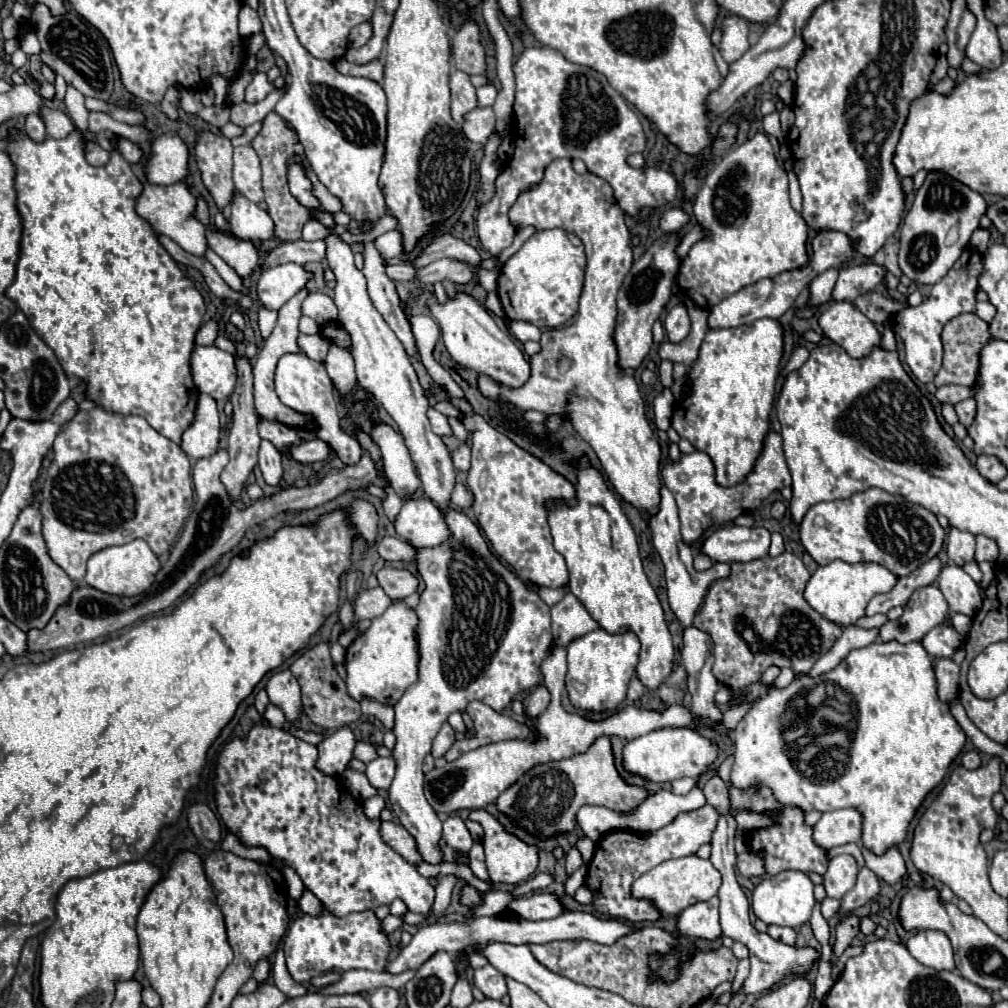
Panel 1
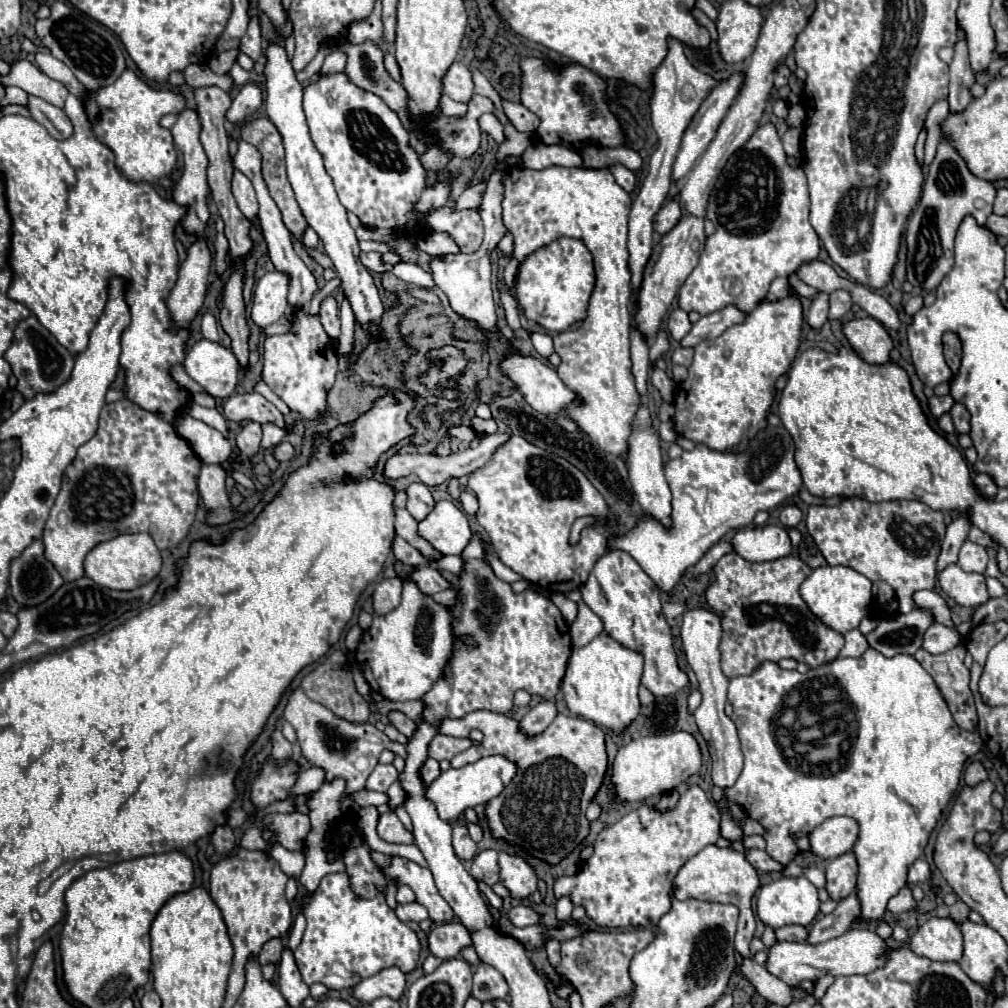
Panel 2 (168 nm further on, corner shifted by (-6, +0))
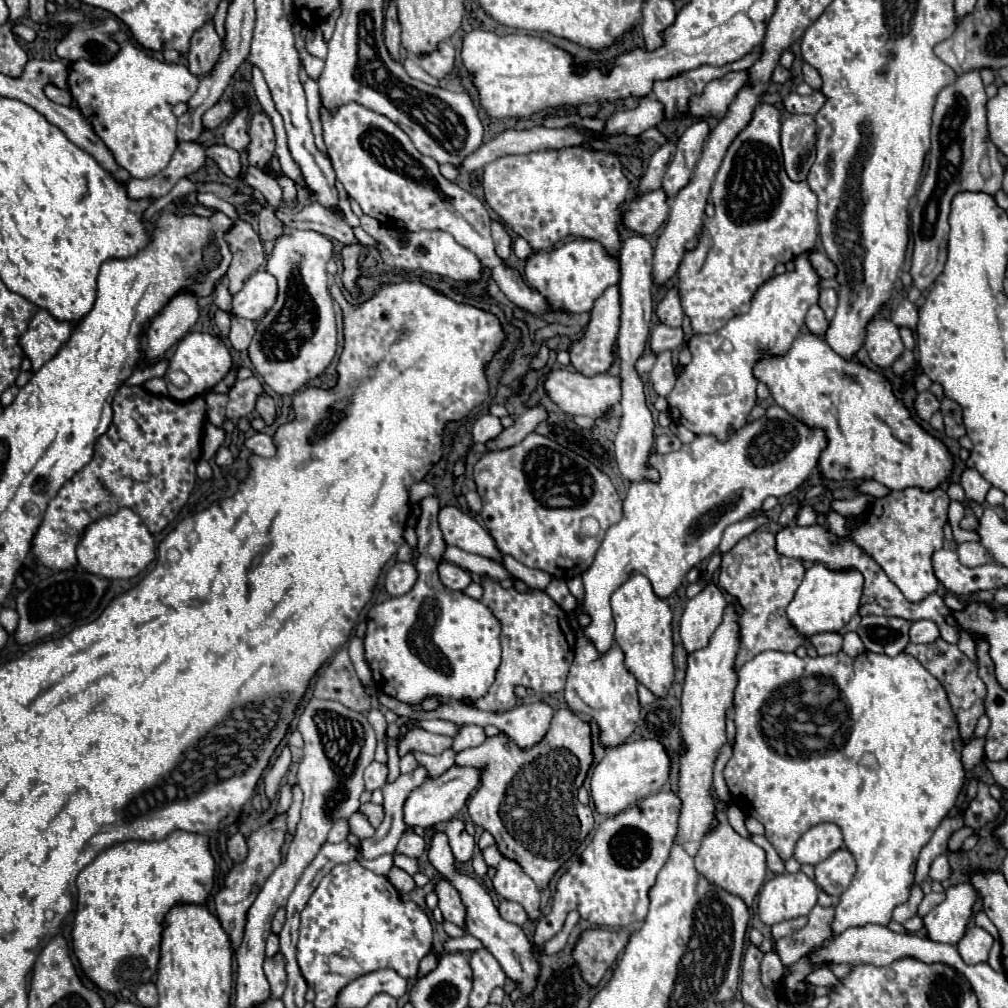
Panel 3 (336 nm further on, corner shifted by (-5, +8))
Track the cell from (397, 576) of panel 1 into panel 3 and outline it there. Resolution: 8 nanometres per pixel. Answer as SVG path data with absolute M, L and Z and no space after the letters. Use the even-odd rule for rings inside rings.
M441 563L439 565L439 577L441 577L441 583L445 587L459 589L459 591L463 591L471 583L471 575L453 563Z

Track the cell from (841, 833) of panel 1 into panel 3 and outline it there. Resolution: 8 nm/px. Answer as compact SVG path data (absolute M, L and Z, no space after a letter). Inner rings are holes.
M821 823L799 837L795 845L795 859L799 863L817 865L841 847L843 847L841 829L833 823Z

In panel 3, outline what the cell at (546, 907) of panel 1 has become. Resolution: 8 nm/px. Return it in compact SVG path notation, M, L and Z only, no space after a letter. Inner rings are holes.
M501 901L501 903L499 903L499 915L501 915L505 921L515 923L515 925L519 925L519 927L527 923L527 913L525 913L525 909L523 909L519 903L515 903L515 901Z

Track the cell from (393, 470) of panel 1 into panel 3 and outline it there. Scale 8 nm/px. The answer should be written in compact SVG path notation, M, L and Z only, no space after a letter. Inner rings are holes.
M425 497L421 501L421 519L417 523L417 561L415 567L419 571L419 579L415 587L401 595L393 597L385 603L376 604L369 611L367 627L365 633L365 657L367 663L373 671L373 681L377 689L383 693L409 703L409 705L419 705L427 697L439 697L441 703L447 703L449 699L473 705L477 699L481 699L489 687L495 681L497 667L501 663L501 623L485 607L481 601L467 597L461 591L451 591L439 581L437 567L443 563L443 553L445 553L445 539L441 535L439 523L437 523L437 513L439 513L439 503L437 497Z

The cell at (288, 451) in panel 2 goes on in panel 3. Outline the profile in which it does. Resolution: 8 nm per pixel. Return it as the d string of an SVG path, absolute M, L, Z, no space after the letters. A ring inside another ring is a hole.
M255 433L253 437L245 439L245 447L251 449L259 457L273 457L275 455L275 445L273 439L265 433Z

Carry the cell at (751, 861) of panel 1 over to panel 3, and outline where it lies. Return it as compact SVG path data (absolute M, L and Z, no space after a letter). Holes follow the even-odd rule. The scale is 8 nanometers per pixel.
M729 805L729 809L727 809L727 819L729 819L729 823L731 823L731 827L739 833L739 835L743 835L743 837L749 837L749 831L745 829L745 813L737 807L737 805Z

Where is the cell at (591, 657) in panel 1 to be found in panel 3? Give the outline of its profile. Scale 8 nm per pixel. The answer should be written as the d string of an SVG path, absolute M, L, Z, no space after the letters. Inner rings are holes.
M581 637L575 647L575 661L571 665L563 695L571 711L593 717L593 721L599 725L599 743L605 749L625 743L637 727L641 711L637 701L637 679L625 669L623 651L617 645L609 653L599 655L599 651L585 641L585 637Z

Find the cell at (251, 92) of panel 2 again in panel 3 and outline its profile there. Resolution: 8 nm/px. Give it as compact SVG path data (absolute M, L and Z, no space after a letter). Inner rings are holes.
M219 101L219 103L215 103L209 111L205 111L205 115L203 115L203 127L205 129L219 127L225 119L229 119L233 115L233 111L235 111L235 107L233 107L231 101Z

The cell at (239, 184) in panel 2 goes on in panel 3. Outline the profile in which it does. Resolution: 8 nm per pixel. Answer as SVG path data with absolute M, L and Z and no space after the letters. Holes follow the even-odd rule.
M211 145L207 147L207 157L213 159L219 169L231 177L231 179L237 179L237 175L241 173L241 163L239 163L239 153L233 151L231 147L227 145Z

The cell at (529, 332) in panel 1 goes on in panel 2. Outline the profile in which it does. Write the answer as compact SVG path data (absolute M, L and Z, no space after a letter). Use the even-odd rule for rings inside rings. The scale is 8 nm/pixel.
M532 331L532 333L530 333L530 341L532 341L534 349L536 349L542 357L550 357L550 353L554 351L554 347L552 347L552 337L550 337L548 333Z

